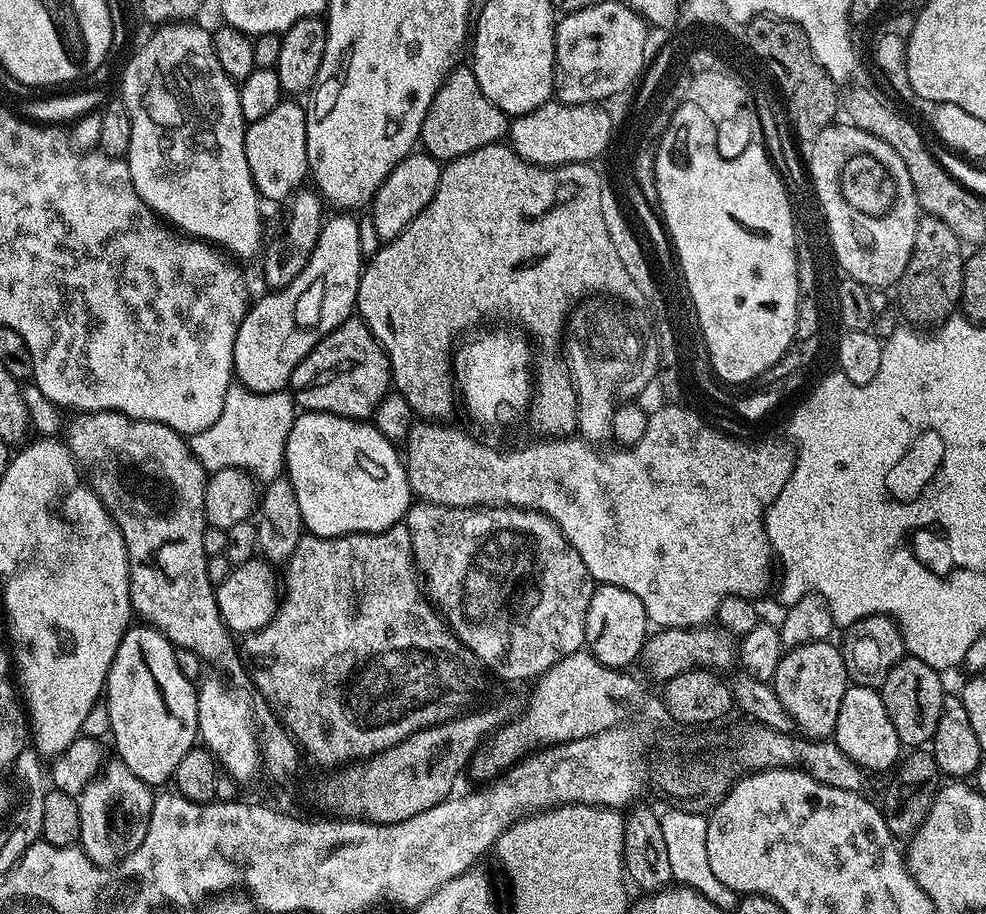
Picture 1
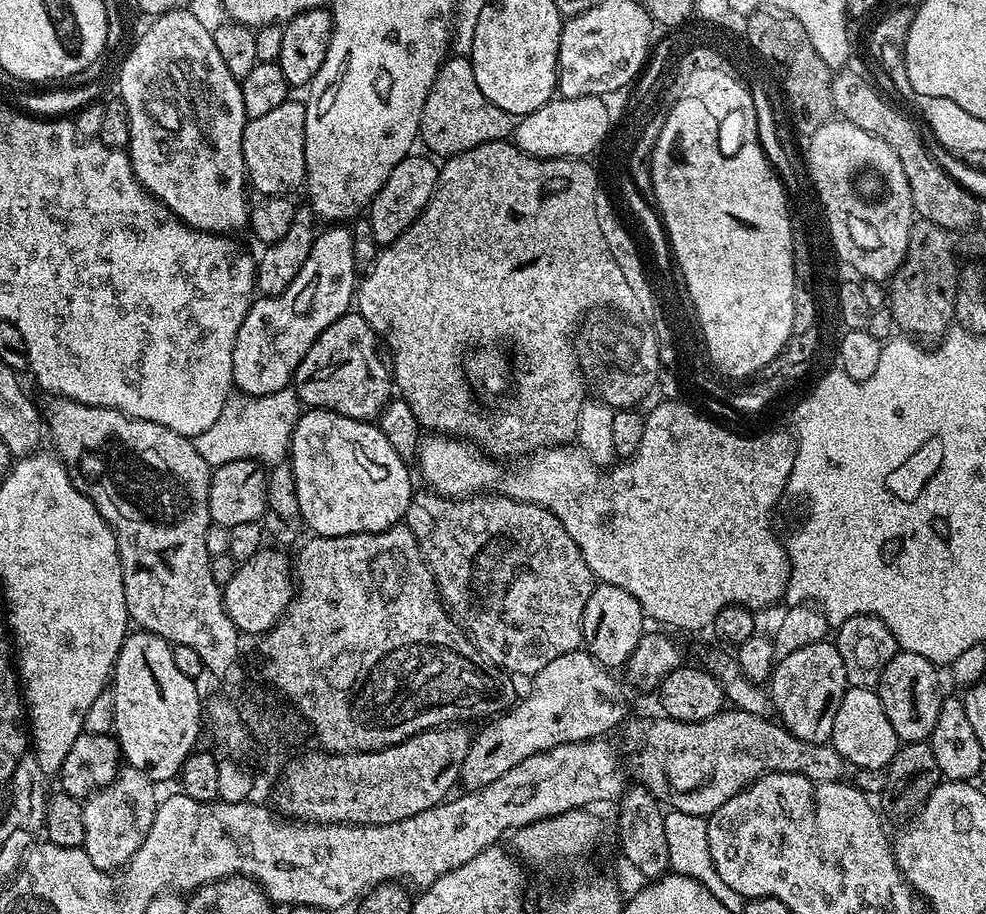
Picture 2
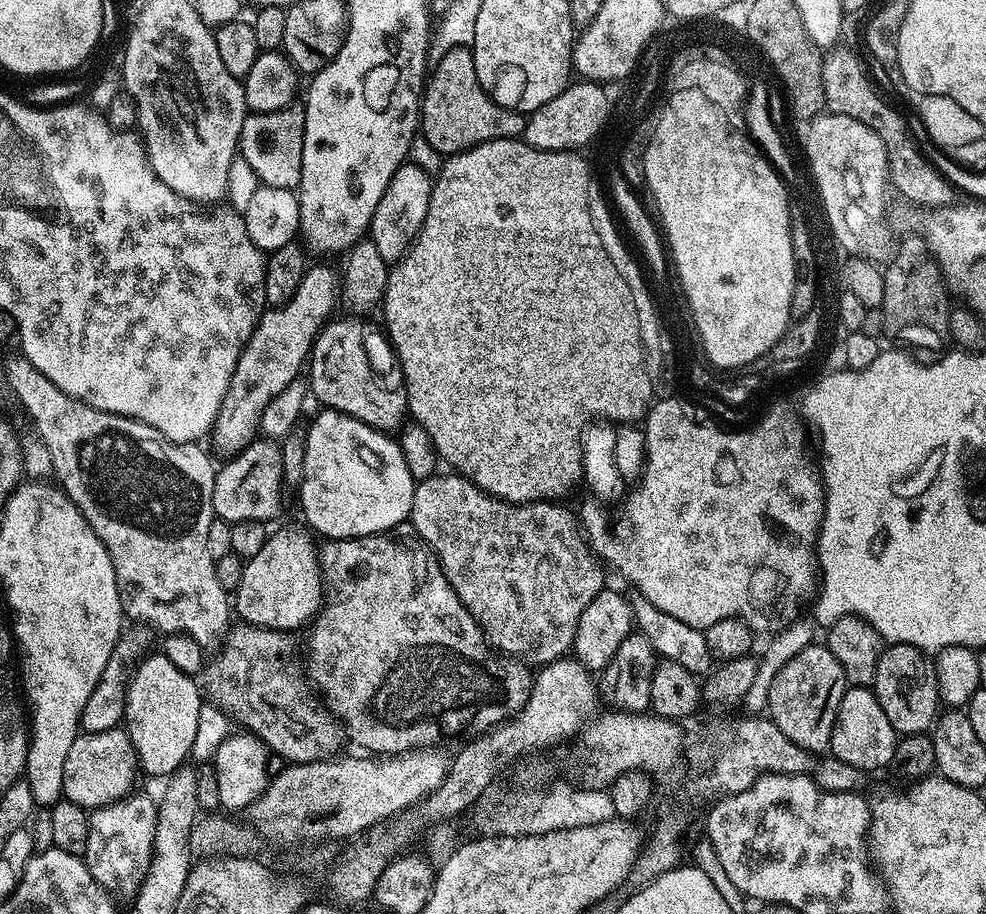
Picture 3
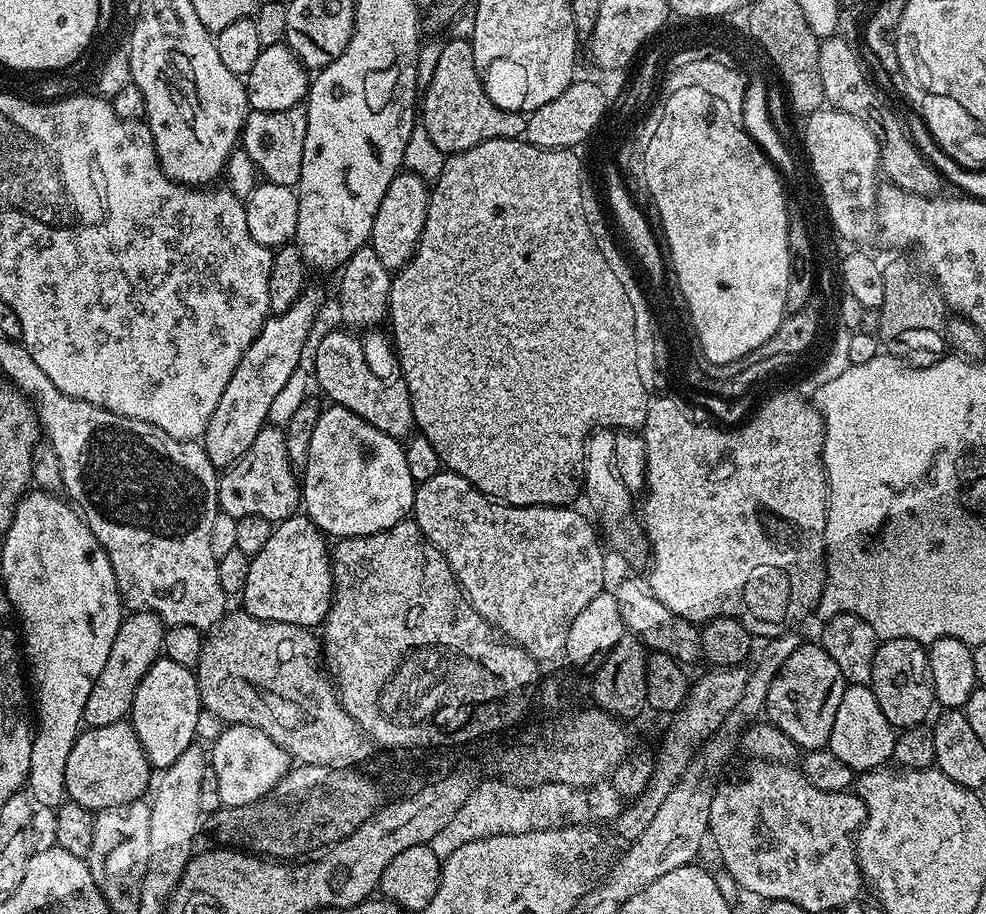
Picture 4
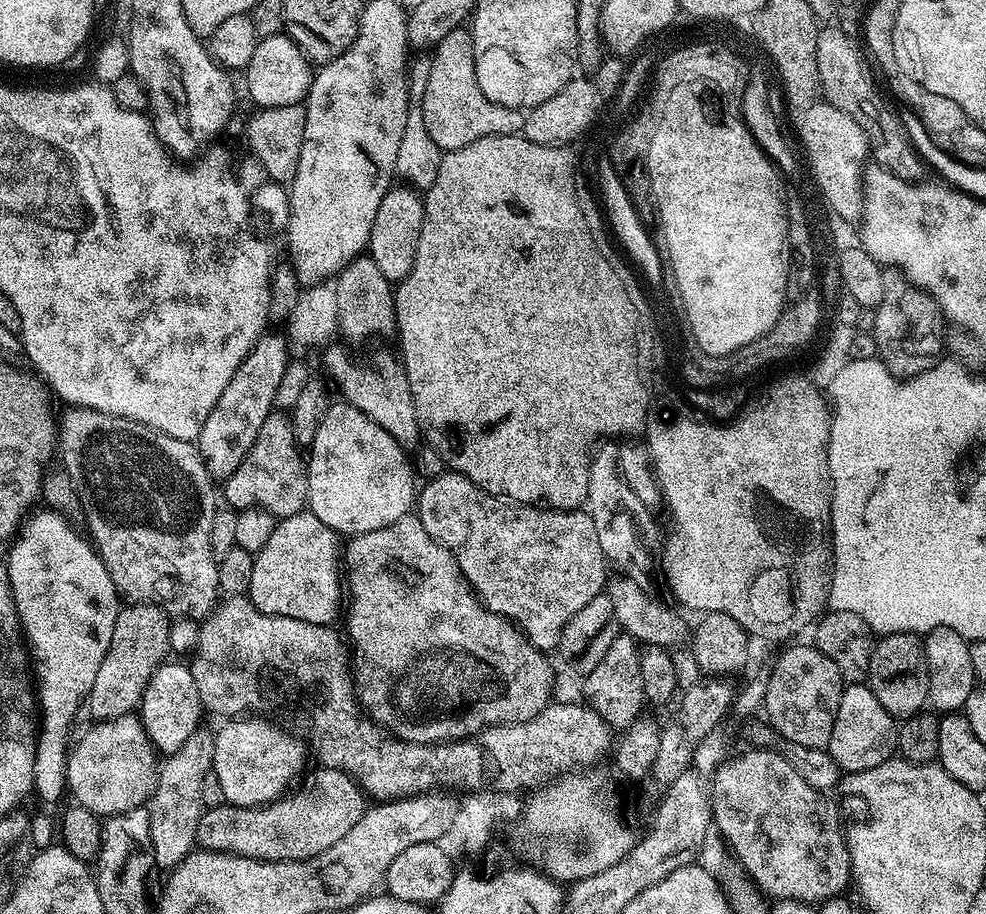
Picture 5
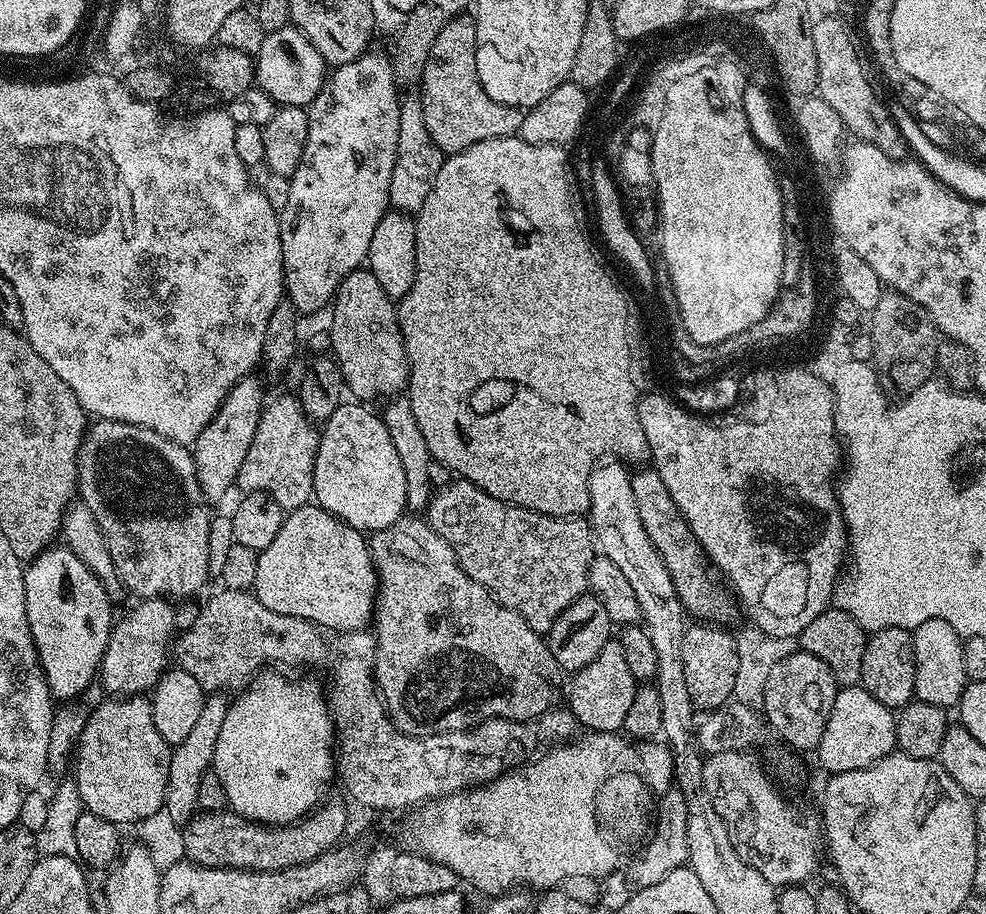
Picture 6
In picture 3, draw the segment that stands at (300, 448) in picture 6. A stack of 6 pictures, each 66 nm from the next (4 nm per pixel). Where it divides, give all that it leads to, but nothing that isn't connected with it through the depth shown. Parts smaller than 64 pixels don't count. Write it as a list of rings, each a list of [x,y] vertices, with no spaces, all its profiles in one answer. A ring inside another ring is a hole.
[[[276,442],[245,443],[235,453],[233,460],[222,463],[216,469],[212,510],[217,520],[227,520],[234,525],[238,522],[262,520],[272,522],[280,512],[280,494],[285,493],[282,480],[282,458],[280,444]]]

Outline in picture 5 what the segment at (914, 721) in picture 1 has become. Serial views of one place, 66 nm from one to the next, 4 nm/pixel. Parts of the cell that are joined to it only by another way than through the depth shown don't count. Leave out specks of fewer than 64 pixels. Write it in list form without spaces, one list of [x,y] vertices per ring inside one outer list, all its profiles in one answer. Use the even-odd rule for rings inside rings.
[[[890,632],[873,643],[868,689],[882,702],[893,718],[916,715],[928,704],[928,667],[924,661],[924,642],[915,632]]]

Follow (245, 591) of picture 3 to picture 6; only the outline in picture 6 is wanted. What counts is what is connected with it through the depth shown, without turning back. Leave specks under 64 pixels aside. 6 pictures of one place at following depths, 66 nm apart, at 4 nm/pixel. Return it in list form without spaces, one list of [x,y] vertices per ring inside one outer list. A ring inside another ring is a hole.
[[[309,502],[303,504],[301,508],[291,509],[285,515],[284,521],[282,522],[282,530],[278,530],[274,542],[270,542],[270,546],[266,546],[259,553],[258,578],[256,579],[254,595],[258,598],[258,602],[262,602],[262,606],[266,606],[266,610],[274,610],[274,614],[286,614],[294,618],[308,620],[324,630],[333,628],[333,633],[336,634],[358,632],[367,629],[373,623],[374,613],[376,611],[376,598],[378,595],[378,577],[376,575],[376,565],[372,563],[372,550],[369,541],[366,539],[365,533],[359,532],[357,528],[350,526],[346,522],[342,522],[334,514],[330,514],[324,508],[320,507],[319,504]]]

